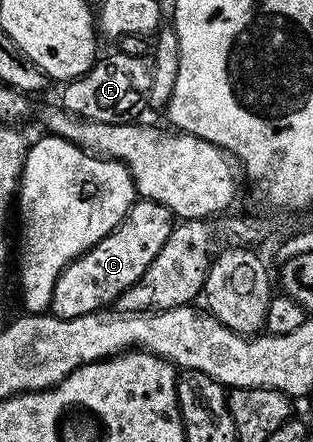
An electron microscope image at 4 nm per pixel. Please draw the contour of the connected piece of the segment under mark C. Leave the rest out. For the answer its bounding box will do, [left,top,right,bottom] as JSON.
[48,199,175,319]

